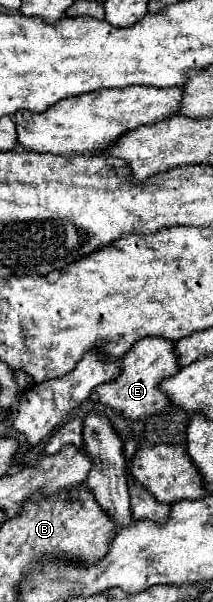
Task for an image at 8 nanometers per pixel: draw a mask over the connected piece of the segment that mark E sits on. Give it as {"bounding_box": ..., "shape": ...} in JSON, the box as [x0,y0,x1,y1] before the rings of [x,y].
{"bounding_box":[93,338,179,422],"shape":[[[143,338],[119,360],[119,366],[121,370],[115,380],[101,384],[93,390],[99,404],[111,408],[113,412],[117,412],[129,422],[159,414],[169,404],[167,398],[159,392],[159,382],[163,378],[173,376],[179,370],[175,352],[173,352],[173,342],[163,340],[163,338]]]}

